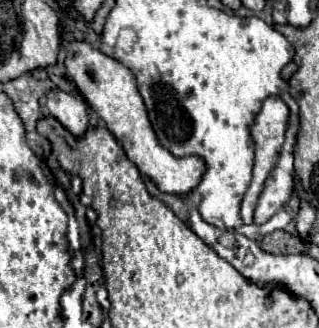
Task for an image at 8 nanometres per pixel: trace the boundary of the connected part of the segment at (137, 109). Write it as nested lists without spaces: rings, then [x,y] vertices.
[[[66,21],[62,23],[62,27],[64,27],[64,35],[62,35],[64,49],[70,51],[70,55],[64,59],[68,79],[76,85],[78,93],[98,113],[98,117],[106,123],[110,133],[120,141],[128,159],[132,163],[136,163],[140,173],[150,177],[162,193],[190,195],[190,191],[198,187],[198,183],[202,181],[202,175],[206,173],[204,159],[196,157],[196,155],[174,157],[168,149],[164,149],[150,125],[148,111],[144,107],[144,101],[138,93],[134,75],[130,73],[130,69],[124,67],[120,61],[94,49],[86,41],[76,41],[72,31],[66,27]]]

